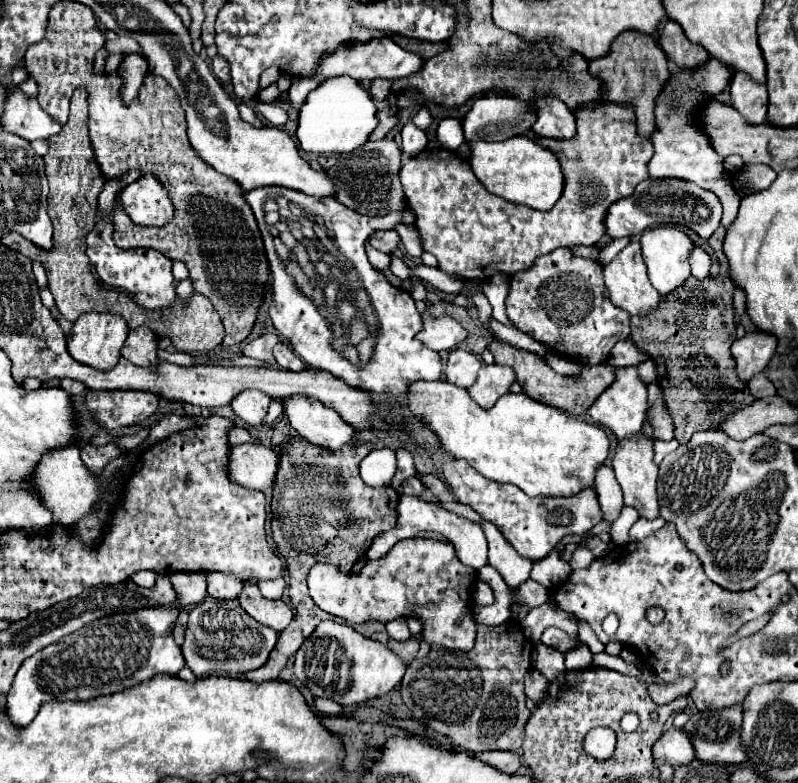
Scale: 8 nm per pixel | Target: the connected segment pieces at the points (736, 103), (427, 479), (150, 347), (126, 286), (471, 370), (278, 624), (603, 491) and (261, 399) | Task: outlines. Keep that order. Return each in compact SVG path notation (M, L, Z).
M737 71L729 83L731 107L749 123L761 123L767 117L767 87L753 83L747 73Z
M423 475L423 485L435 495L435 499L443 505L445 501L453 501L453 495L447 491L447 487L443 485L443 481L435 475Z
M139 327L129 331L129 337L121 349L121 355L135 365L153 365L157 357L159 338L148 327Z
M111 215L105 221L97 221L93 233L87 235L87 255L91 259L91 265L97 269L97 275L101 279L101 283L113 287L113 289L123 289L127 293L133 295L133 299L145 307L145 309L161 309L161 307L169 307L175 299L175 287L173 287L173 275L171 275L171 267L165 265L165 261L139 261L139 251L137 249L129 249L123 251L119 247L115 247L115 243L111 241L111 233L107 233L107 229L111 229Z
M455 349L447 357L445 367L445 381L463 389L469 389L473 381L477 381L477 373L483 367L481 359L465 349Z
M245 583L243 591L239 595L239 603L255 621L263 623L265 627L271 627L275 631L283 631L291 619L293 609L287 607L283 601L269 601L265 599L255 583Z
M599 465L595 473L595 491L599 497L599 505L605 521L615 521L623 509L621 487L615 479L615 473L607 465Z
M247 389L247 391L239 393L239 395L233 399L231 407L233 407L233 411L235 411L245 423L249 423L249 425L261 425L263 419L265 419L265 415L267 415L269 403L271 403L271 399L269 399L265 393L255 391L255 389Z

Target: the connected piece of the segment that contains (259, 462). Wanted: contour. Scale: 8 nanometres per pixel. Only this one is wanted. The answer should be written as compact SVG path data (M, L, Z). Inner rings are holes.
M237 445L231 447L229 477L247 487L267 491L273 489L281 453L265 445Z

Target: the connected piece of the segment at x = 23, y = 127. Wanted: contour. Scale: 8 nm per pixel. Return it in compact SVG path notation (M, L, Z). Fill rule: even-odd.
M9 89L1 123L5 131L11 131L27 141L49 139L61 131L61 125L41 109L37 99L27 97L19 89Z

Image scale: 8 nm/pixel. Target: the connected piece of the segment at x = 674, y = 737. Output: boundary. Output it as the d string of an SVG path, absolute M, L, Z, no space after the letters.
M669 729L663 737L653 745L653 765L689 765L695 759L693 745L683 729Z

